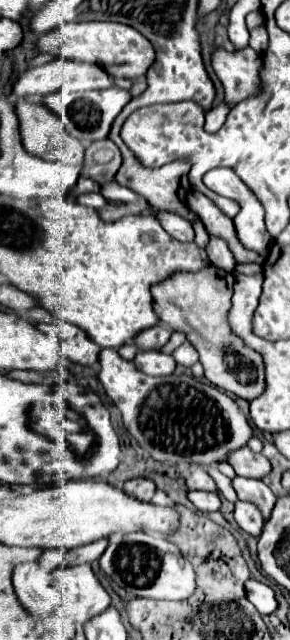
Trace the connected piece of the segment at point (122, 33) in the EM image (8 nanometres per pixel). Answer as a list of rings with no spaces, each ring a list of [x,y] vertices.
[[[84,21],[84,23],[66,23],[56,31],[42,35],[36,43],[38,53],[48,53],[52,57],[66,57],[70,61],[100,65],[112,77],[126,79],[142,79],[148,67],[154,63],[152,43],[140,35],[134,27],[122,23],[106,23],[106,21]]]

